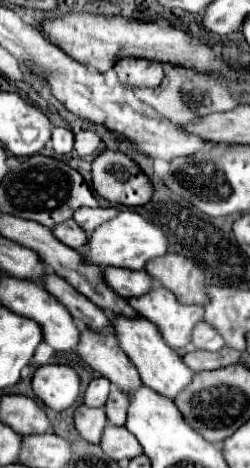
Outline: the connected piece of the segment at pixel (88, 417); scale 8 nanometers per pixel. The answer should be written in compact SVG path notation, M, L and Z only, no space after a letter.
M82 404L74 410L74 426L78 434L92 444L100 442L100 436L106 424L108 424L108 418L104 408L88 408Z

